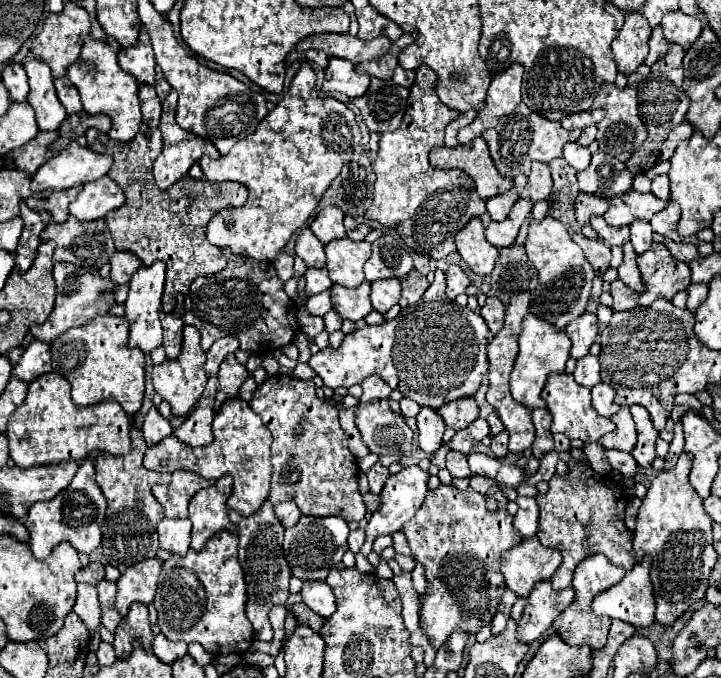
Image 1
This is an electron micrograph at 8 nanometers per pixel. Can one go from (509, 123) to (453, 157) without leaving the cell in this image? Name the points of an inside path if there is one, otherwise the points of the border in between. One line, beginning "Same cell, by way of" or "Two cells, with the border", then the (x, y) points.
Two cells, with the border (481, 137), (484, 137), (484, 140), (488, 143), (492, 160), (498, 172), (502, 176), (514, 179)

